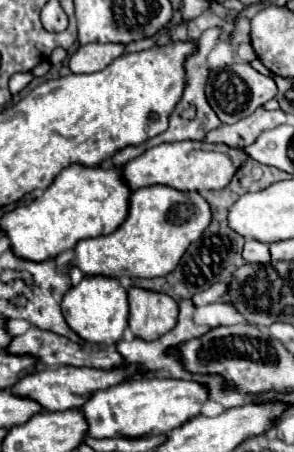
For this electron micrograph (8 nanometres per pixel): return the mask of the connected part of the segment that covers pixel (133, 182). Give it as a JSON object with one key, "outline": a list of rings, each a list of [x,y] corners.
{"outline":[[[176,141],[162,143],[146,149],[140,157],[124,165],[122,177],[132,191],[146,185],[168,185],[180,191],[206,191],[206,189],[224,189],[236,175],[240,167],[246,165],[250,157],[244,149],[228,145],[210,145],[200,141]]]}

